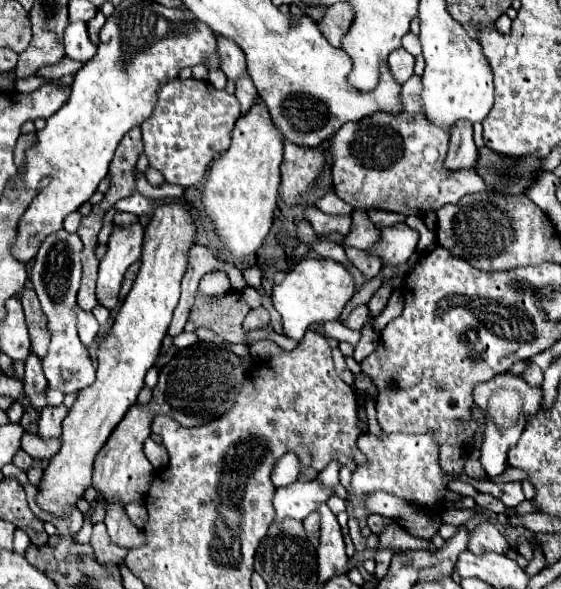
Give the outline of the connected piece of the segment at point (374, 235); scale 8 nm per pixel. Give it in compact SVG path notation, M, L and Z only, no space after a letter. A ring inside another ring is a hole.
M358 209L352 213L352 217L354 217L354 225L352 225L352 231L348 233L348 237L342 241L342 247L346 247L346 245L358 247L358 249L374 247L374 243L380 239L380 229L376 229L372 225L366 211Z

